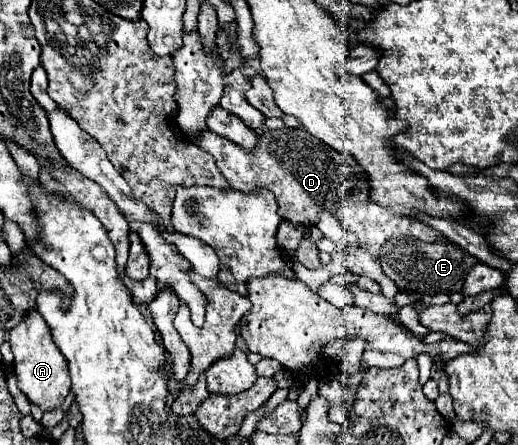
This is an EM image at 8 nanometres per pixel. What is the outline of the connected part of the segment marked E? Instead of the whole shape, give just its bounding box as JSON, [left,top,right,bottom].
[379,237,477,293]

